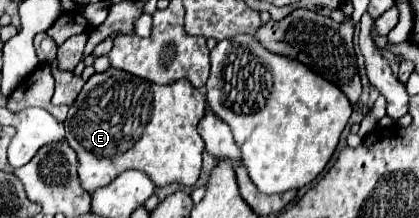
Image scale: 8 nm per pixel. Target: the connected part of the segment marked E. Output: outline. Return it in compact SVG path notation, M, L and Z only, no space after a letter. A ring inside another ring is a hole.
M108 69L104 73L94 73L82 87L76 101L70 105L66 125L66 141L78 155L78 177L80 185L86 191L108 185L126 169L144 171L156 187L166 187L170 183L180 183L187 187L198 181L202 168L204 141L198 135L196 127L206 113L206 95L200 89L194 89L190 81L180 79L172 85L156 85L144 79L138 79L126 71ZM120 103L120 113L108 113Z

